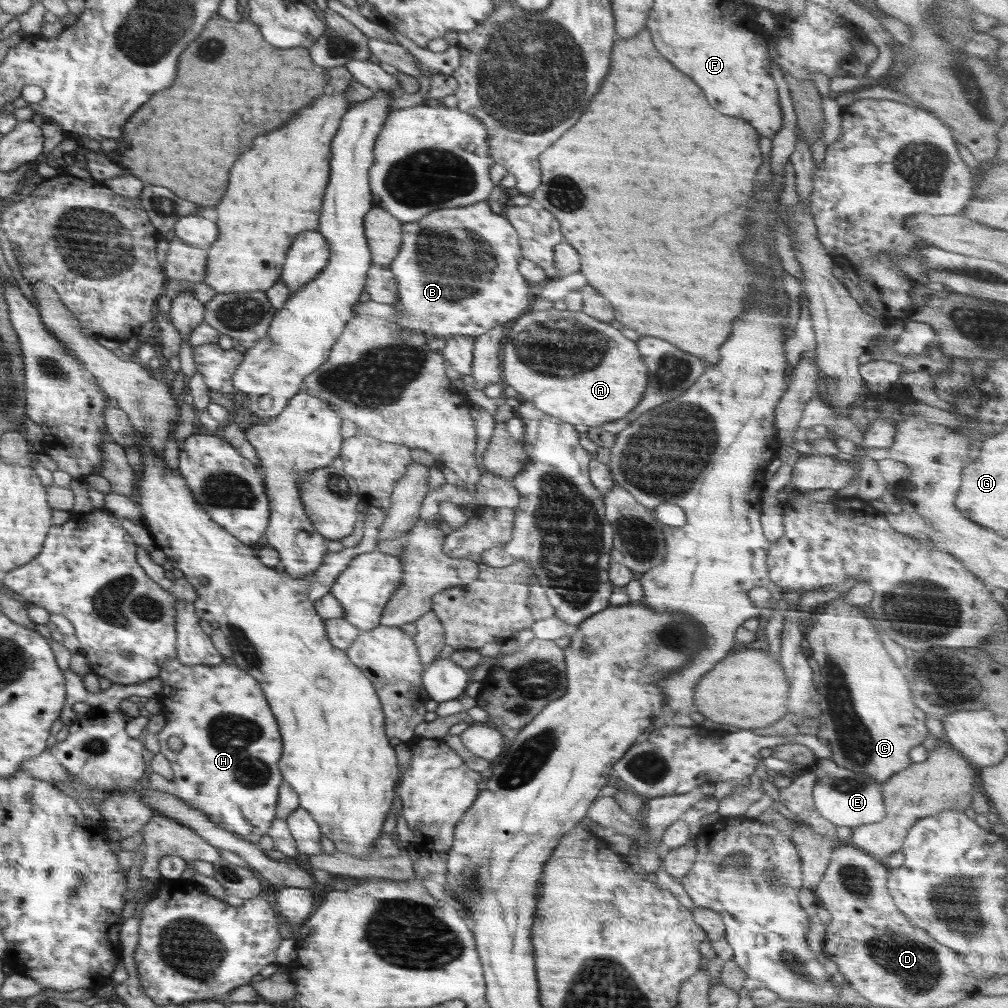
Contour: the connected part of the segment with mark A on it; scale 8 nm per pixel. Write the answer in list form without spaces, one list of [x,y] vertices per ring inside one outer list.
[[[552,308],[522,313],[509,328],[501,358],[502,382],[505,386],[512,386],[524,397],[523,402],[534,404],[539,411],[573,426],[579,423],[588,427],[603,426],[606,422],[628,415],[640,403],[648,381],[647,369],[637,344],[618,332],[615,323],[596,320],[581,310],[574,312]]]

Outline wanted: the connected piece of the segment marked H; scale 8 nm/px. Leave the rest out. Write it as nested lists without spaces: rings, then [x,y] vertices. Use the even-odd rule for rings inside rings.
[[[229,659],[211,668],[204,665],[181,666],[177,660],[165,662],[160,666],[157,677],[162,682],[162,688],[154,697],[162,704],[160,713],[164,715],[165,726],[156,738],[160,743],[160,753],[170,762],[172,778],[167,780],[160,775],[150,774],[147,782],[152,787],[162,789],[193,808],[209,814],[210,820],[217,826],[259,844],[277,818],[275,809],[282,782],[278,764],[283,749],[276,718],[264,698],[260,684],[248,672],[240,672],[240,668]],[[232,718],[244,718],[254,722],[232,722]],[[170,736],[178,736],[184,746],[178,751],[172,751],[166,743]]]

